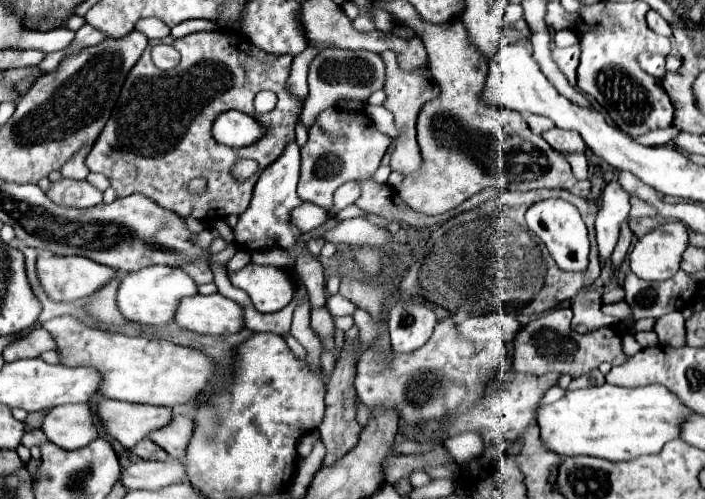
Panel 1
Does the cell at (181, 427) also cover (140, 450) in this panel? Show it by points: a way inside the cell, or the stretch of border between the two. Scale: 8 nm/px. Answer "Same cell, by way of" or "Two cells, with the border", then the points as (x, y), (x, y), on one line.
Two cells, with the border (149, 438), (157, 443), (157, 445), (160, 445), (160, 448), (165, 449), (170, 458)

